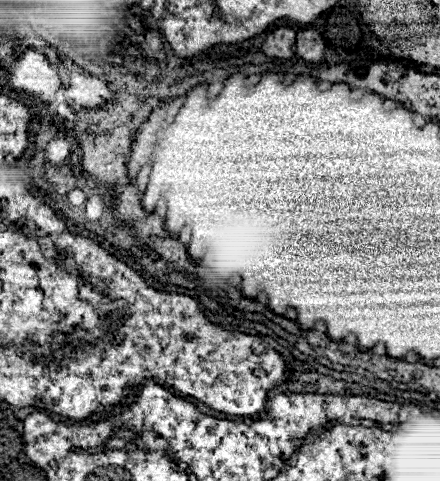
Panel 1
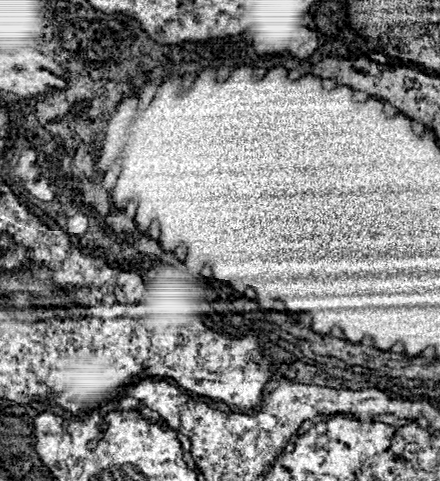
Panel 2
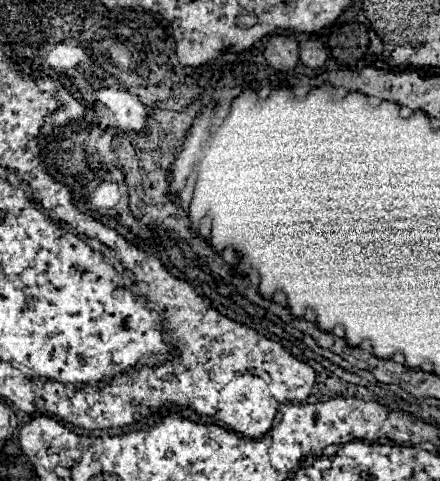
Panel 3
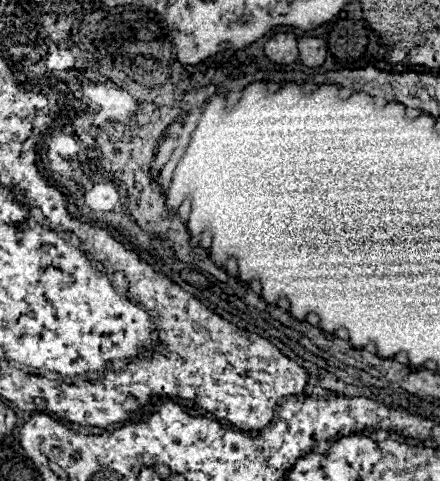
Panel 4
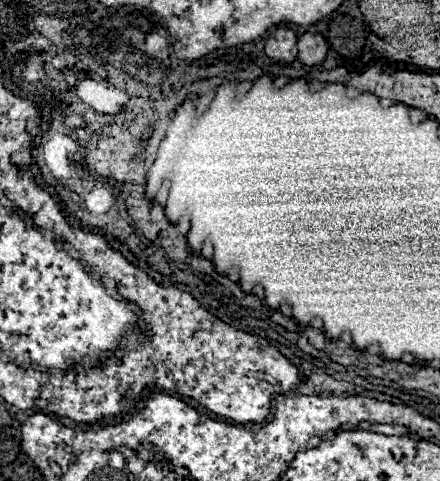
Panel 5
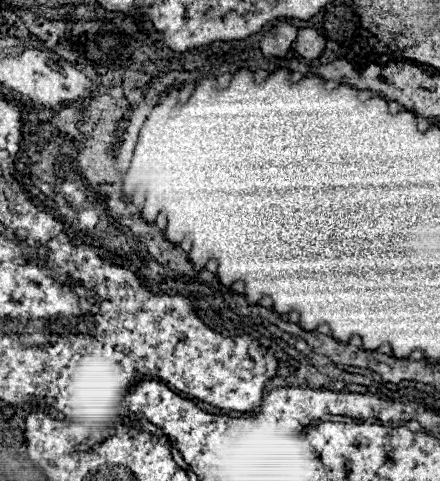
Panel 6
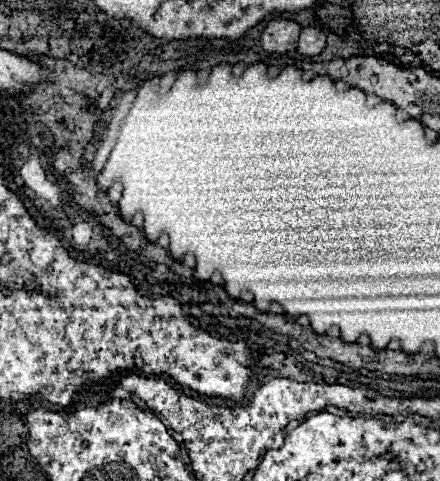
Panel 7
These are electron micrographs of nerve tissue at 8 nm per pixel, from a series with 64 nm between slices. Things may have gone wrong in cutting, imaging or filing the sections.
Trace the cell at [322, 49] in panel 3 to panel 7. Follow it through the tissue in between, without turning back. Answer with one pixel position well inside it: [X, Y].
[313, 41]

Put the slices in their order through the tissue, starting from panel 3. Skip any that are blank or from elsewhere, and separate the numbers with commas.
3, 4, 5, 1, 6, 2, 7

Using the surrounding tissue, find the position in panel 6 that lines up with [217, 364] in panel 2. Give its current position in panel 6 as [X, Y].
[209, 363]

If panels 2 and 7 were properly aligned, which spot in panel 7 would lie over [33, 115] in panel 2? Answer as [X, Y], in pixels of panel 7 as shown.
[41, 116]

